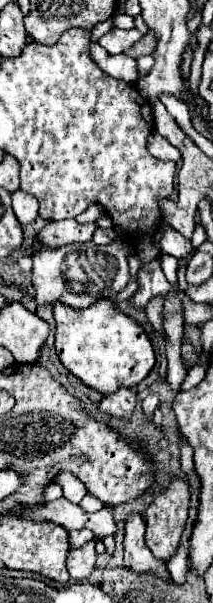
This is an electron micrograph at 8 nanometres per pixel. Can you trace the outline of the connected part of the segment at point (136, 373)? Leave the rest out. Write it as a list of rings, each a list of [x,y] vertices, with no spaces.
[[[110,298],[94,302],[94,306],[76,310],[66,304],[54,304],[56,318],[56,352],[62,364],[84,384],[104,396],[118,388],[136,388],[154,368],[156,356],[152,342],[142,326],[120,312]]]

